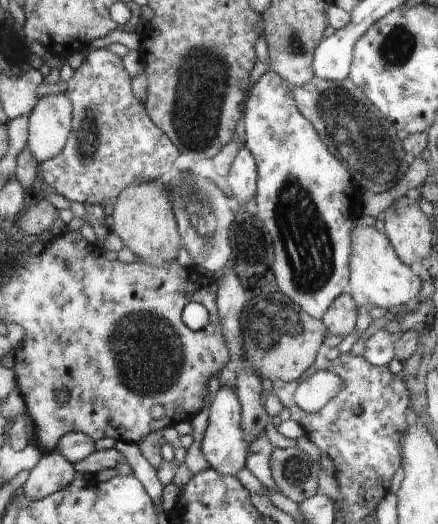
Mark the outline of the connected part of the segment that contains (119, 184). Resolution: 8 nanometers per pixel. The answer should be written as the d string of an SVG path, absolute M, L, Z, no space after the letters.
M109 49L91 50L67 83L66 94L72 107L71 132L61 154L39 167L39 176L70 202L101 205L103 201L109 201L112 205L125 187L141 181L164 179L180 155L167 135L150 121L144 105L133 95L132 78L123 69L122 60Z

